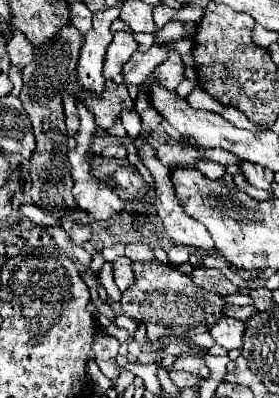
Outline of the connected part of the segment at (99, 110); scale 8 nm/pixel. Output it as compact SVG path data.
M107 81L105 93L101 93L101 97L93 97L93 93L83 93L83 101L95 115L99 129L113 127L115 121L121 117L121 113L135 109L135 103L131 101L127 87L117 85L113 81Z

